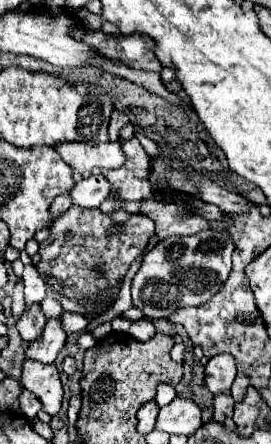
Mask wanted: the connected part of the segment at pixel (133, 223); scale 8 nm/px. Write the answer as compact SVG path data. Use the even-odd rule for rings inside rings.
M71 206L51 224L49 238L41 244L39 250L41 260L37 264L37 272L45 282L49 278L61 280L65 296L83 306L83 316L87 320L95 320L97 316L101 316L101 312L97 310L99 302L103 302L107 308L113 306L111 296L105 296L105 292L121 284L135 258L139 258L147 250L153 230L155 224L143 214L131 214L129 222L115 226L111 216L101 212L99 208ZM79 296L85 296L87 300L81 300Z

